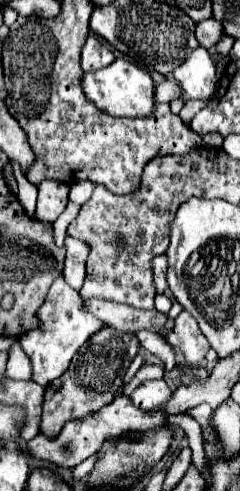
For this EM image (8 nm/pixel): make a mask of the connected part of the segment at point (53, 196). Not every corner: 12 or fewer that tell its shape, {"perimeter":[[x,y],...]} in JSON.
{"perimeter":[[39,183],[37,217],[53,223],[65,209],[69,185]]}

